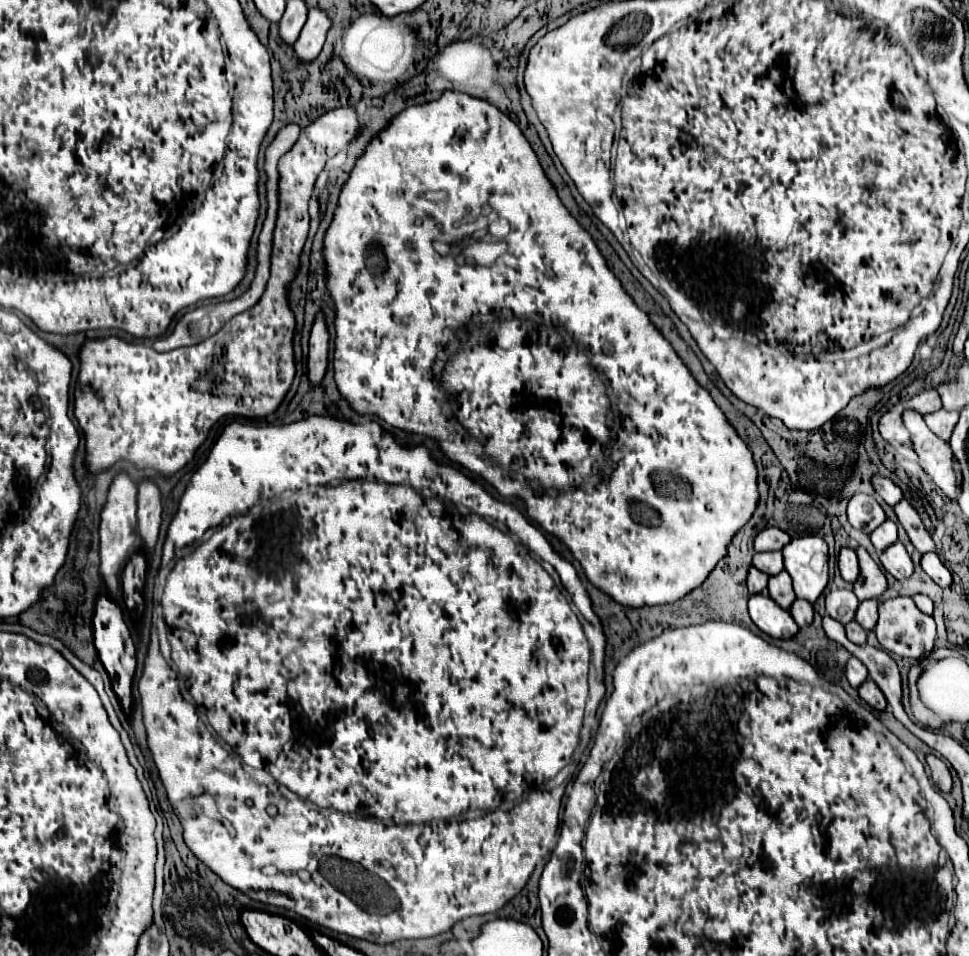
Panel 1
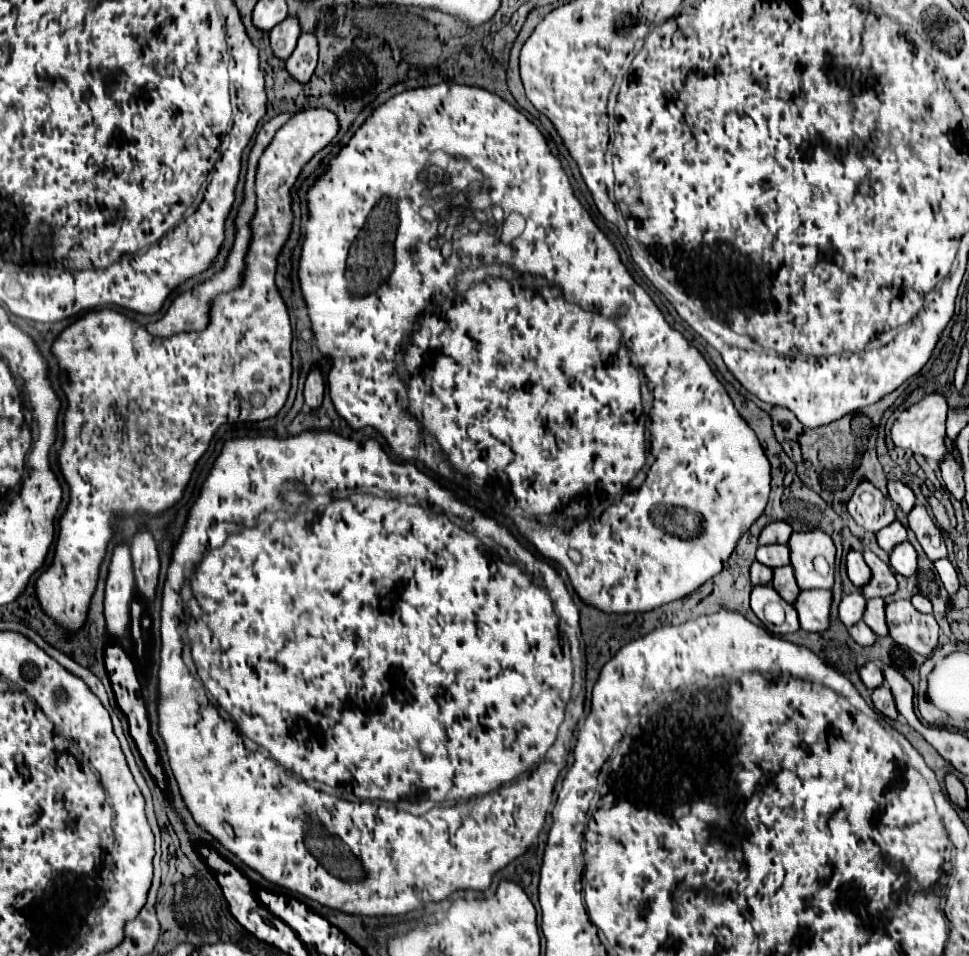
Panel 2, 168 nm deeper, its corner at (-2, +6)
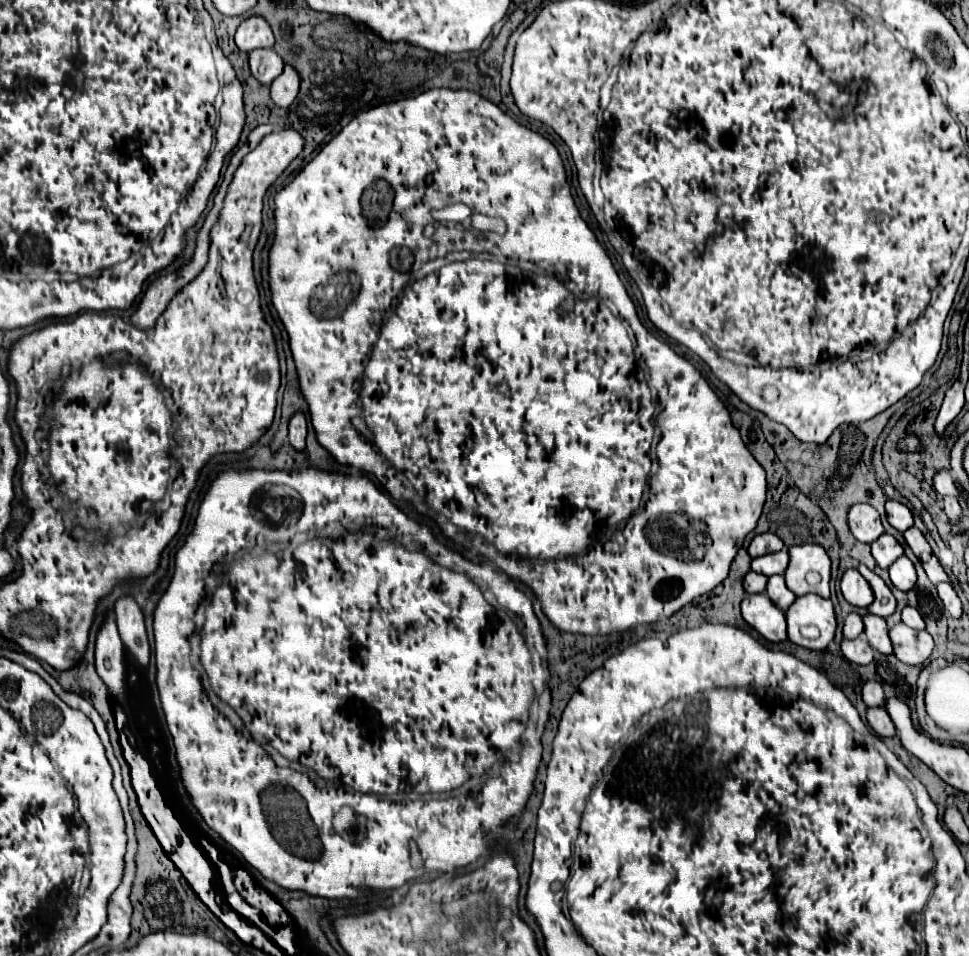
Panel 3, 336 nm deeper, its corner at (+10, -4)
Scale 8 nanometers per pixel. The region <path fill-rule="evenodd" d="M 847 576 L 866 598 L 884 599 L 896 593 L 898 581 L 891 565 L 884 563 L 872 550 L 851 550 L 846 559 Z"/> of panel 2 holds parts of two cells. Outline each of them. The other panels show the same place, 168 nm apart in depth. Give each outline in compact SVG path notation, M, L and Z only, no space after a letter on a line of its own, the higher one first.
M865 548L863 551L863 557L872 572L870 582L860 590L864 598L867 601L871 600L871 598L884 599L896 593L898 581L891 565L884 563L869 548Z
M849 551L846 559L846 569L849 580L859 590L870 582L872 572L864 560L863 552Z

